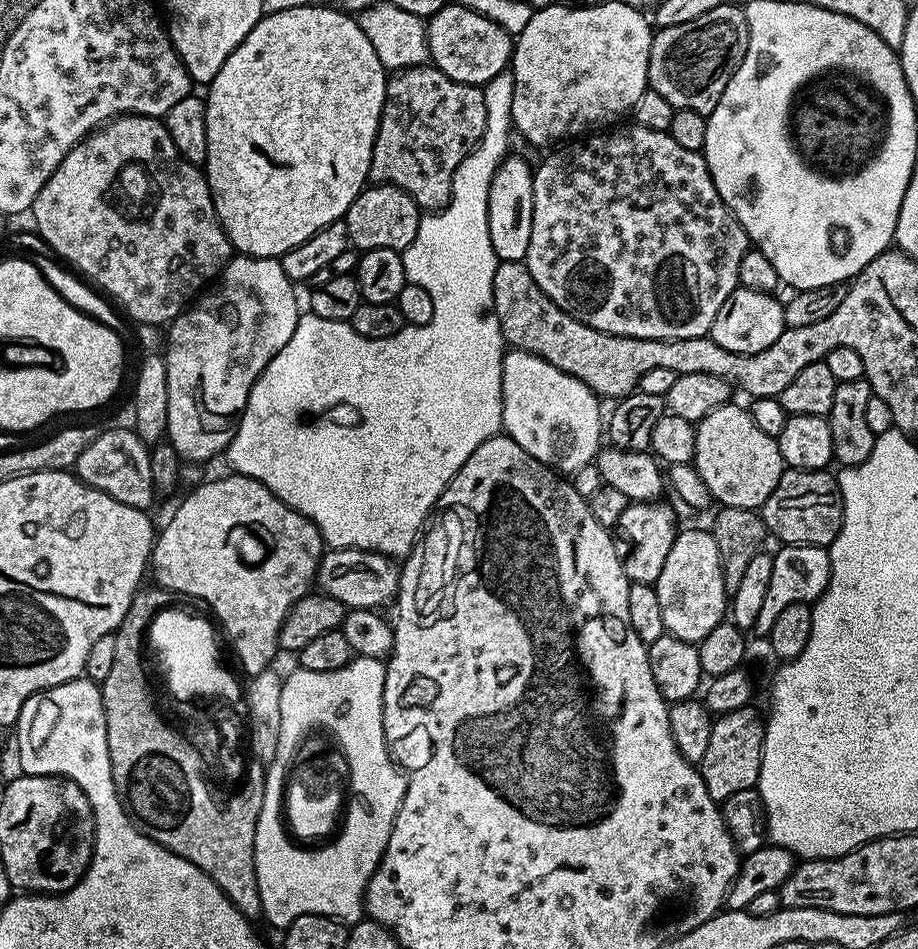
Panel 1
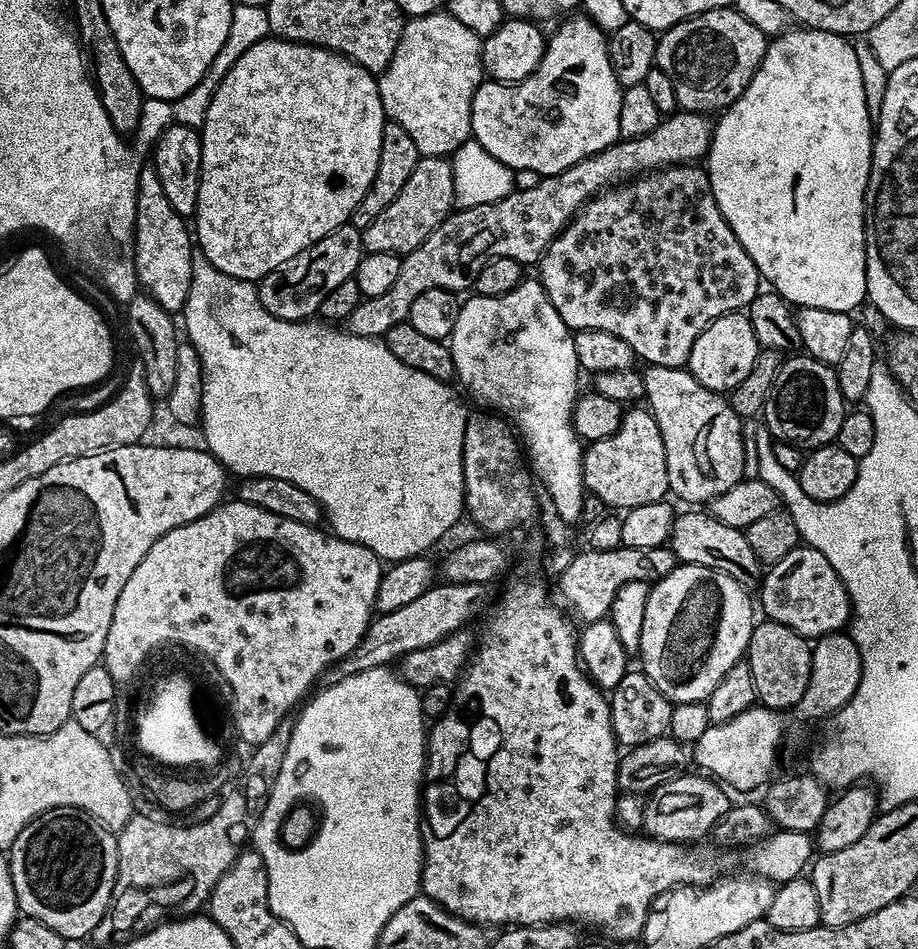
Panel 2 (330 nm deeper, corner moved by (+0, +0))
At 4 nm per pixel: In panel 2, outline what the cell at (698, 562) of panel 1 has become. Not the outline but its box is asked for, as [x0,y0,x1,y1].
[638,563,754,704]

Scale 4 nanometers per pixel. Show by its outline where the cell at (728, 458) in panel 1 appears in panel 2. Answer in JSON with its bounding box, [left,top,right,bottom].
[641,365,745,506]

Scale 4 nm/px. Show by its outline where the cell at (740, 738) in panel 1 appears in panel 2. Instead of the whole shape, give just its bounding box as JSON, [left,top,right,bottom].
[643,774,729,845]

